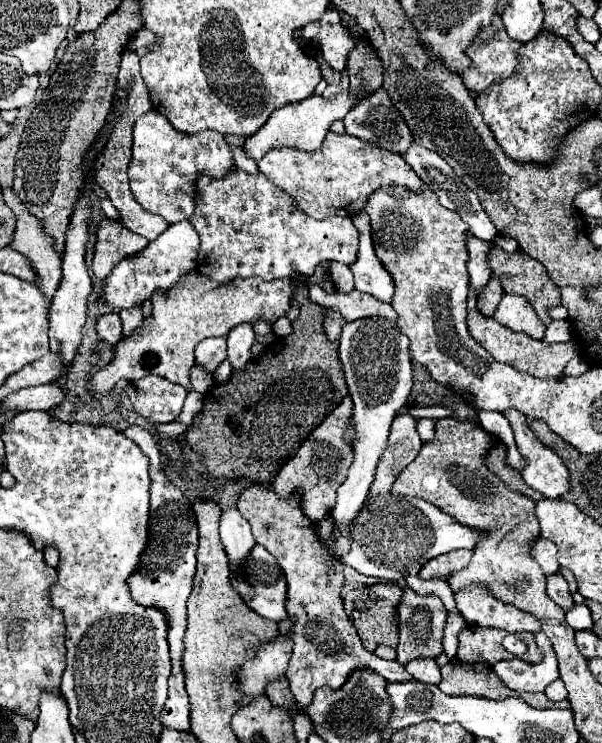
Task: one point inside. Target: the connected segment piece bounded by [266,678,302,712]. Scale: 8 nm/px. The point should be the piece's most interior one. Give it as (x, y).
(277, 691)

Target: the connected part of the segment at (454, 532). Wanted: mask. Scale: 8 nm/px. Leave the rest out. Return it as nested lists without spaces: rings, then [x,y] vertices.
[[[366,498],[362,512],[352,526],[352,546],[341,561],[364,576],[398,582],[410,574],[418,574],[428,560],[440,554],[460,548],[472,550],[474,542],[478,542],[478,532],[462,526],[422,498]]]

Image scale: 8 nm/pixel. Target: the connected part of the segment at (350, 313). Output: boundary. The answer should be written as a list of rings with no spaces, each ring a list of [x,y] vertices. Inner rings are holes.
[[[312,286],[310,288],[310,296],[314,298],[314,302],[318,302],[320,306],[326,306],[334,312],[340,312],[344,320],[352,322],[352,320],[360,320],[360,318],[370,318],[370,316],[382,316],[388,320],[396,320],[398,316],[394,314],[394,308],[386,302],[380,302],[378,298],[360,292],[360,290],[352,290],[352,292],[334,292],[328,294],[324,292],[324,288],[320,286]]]

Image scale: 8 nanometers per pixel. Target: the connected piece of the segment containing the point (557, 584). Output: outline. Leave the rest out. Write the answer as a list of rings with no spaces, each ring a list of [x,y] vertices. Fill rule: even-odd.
[[[550,574],[546,576],[548,584],[546,584],[546,594],[562,608],[562,610],[568,610],[574,606],[574,600],[570,596],[570,590],[568,590],[568,584],[566,580],[562,578],[562,574]]]

